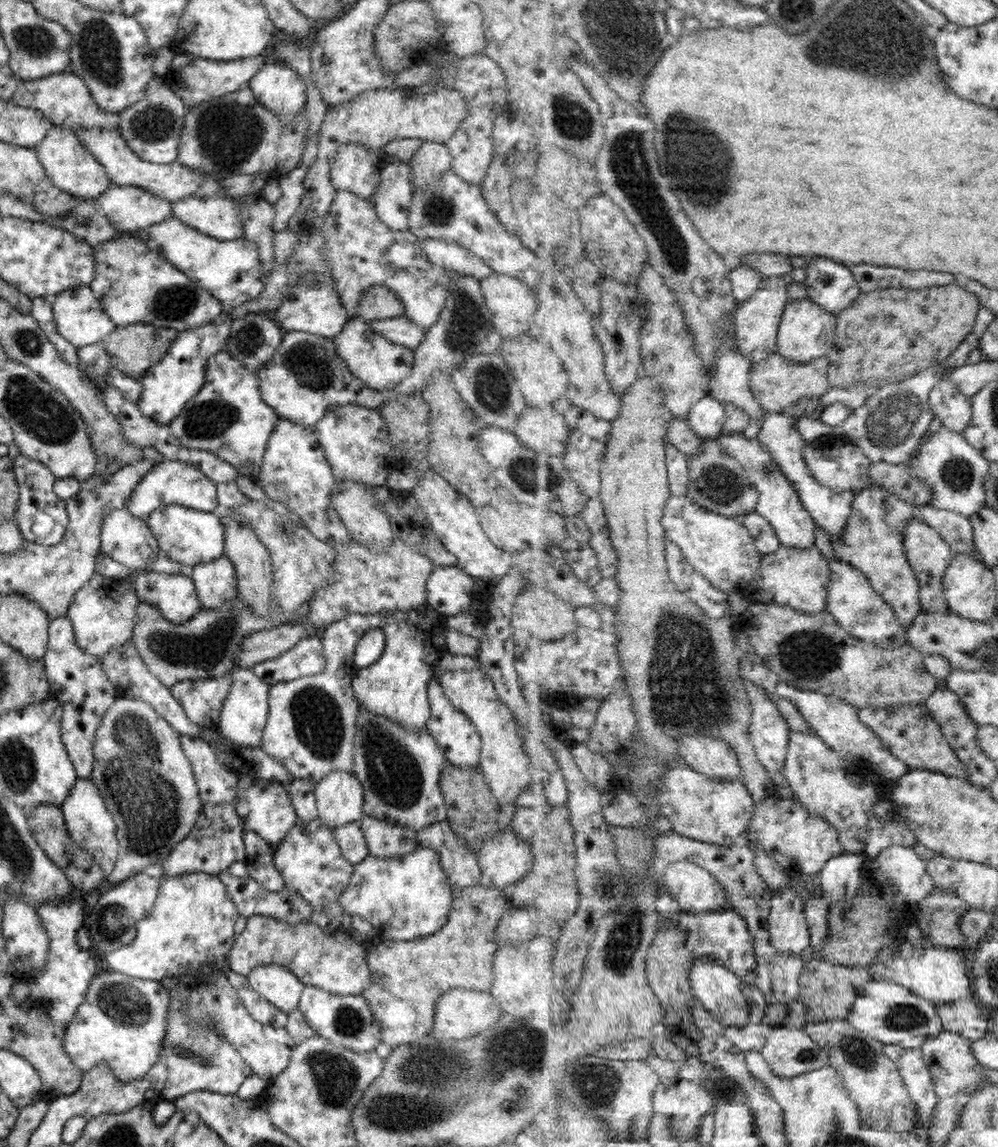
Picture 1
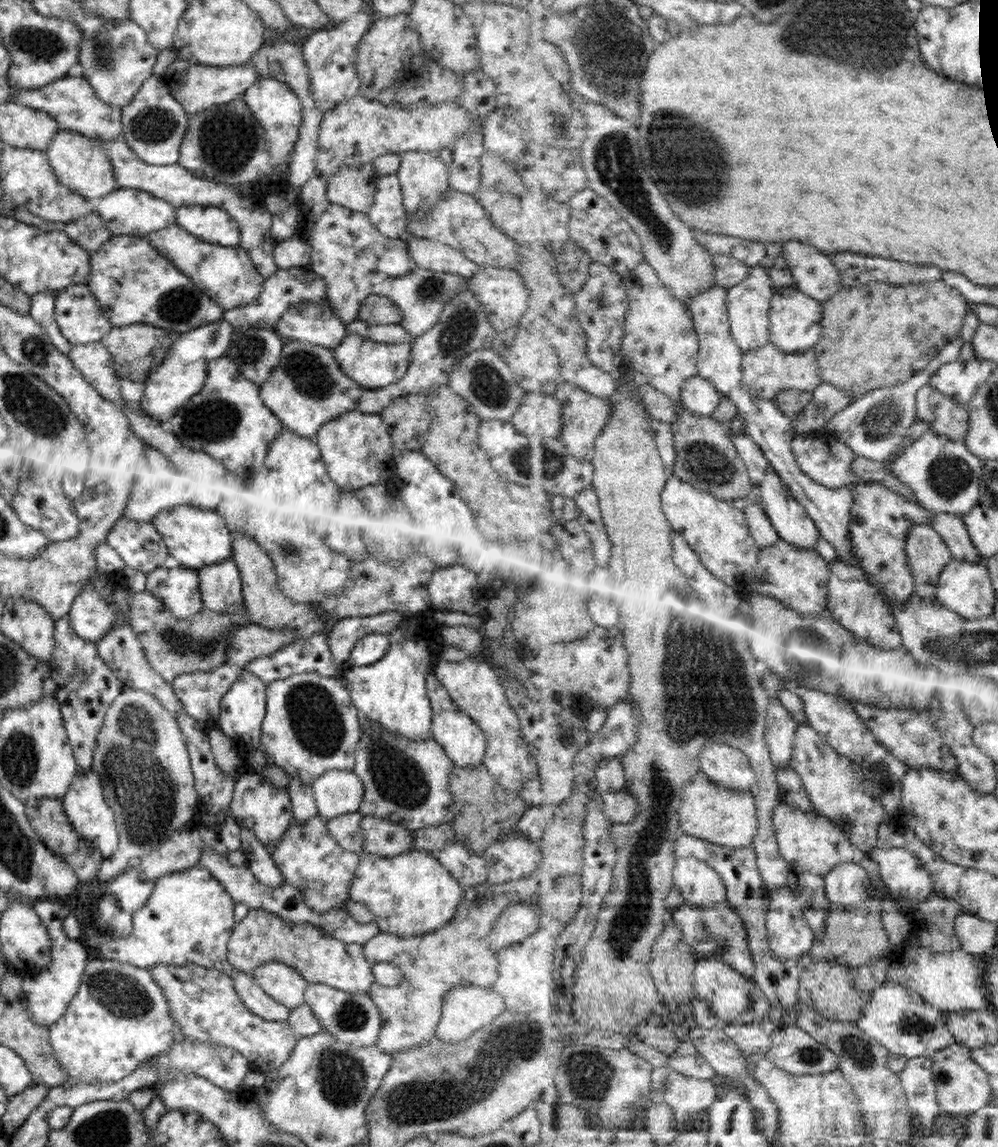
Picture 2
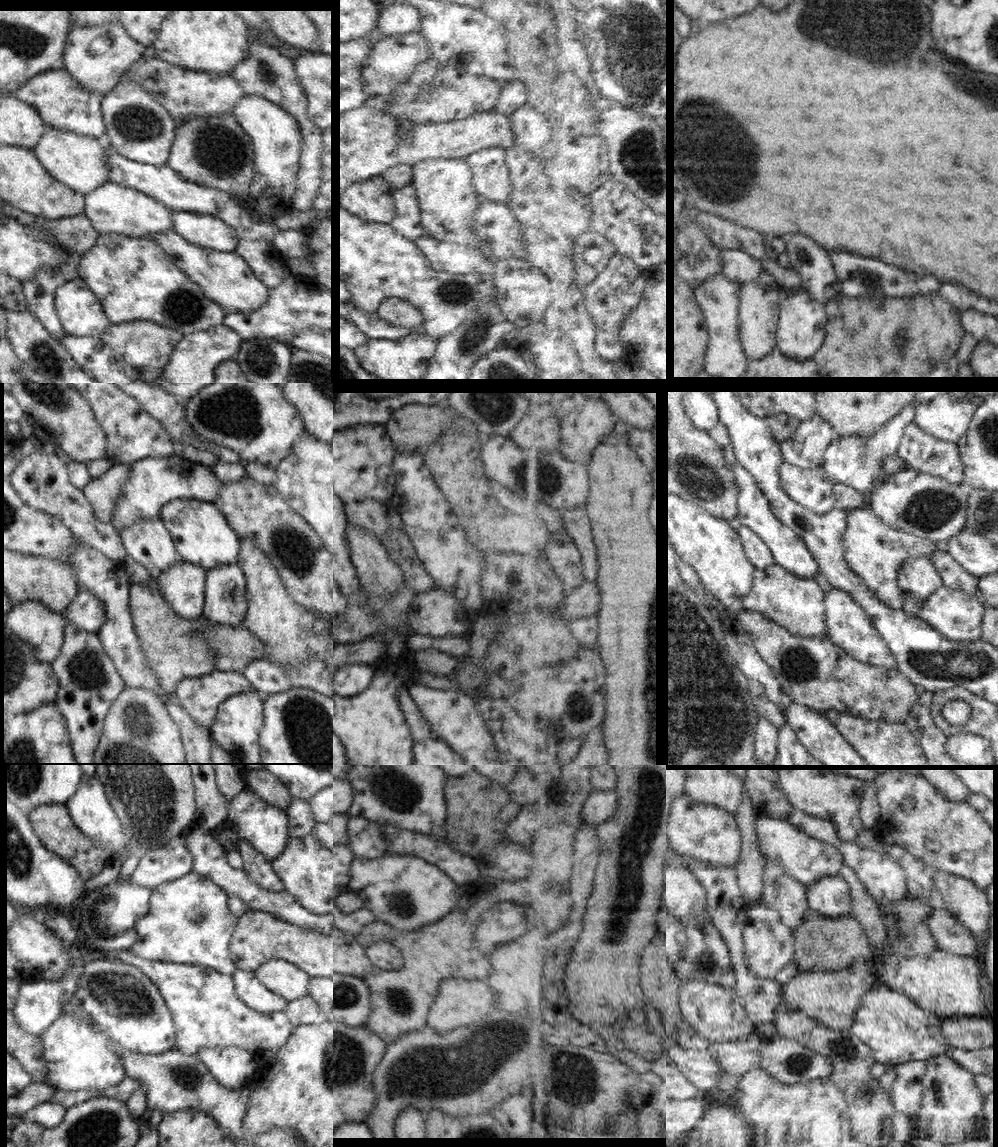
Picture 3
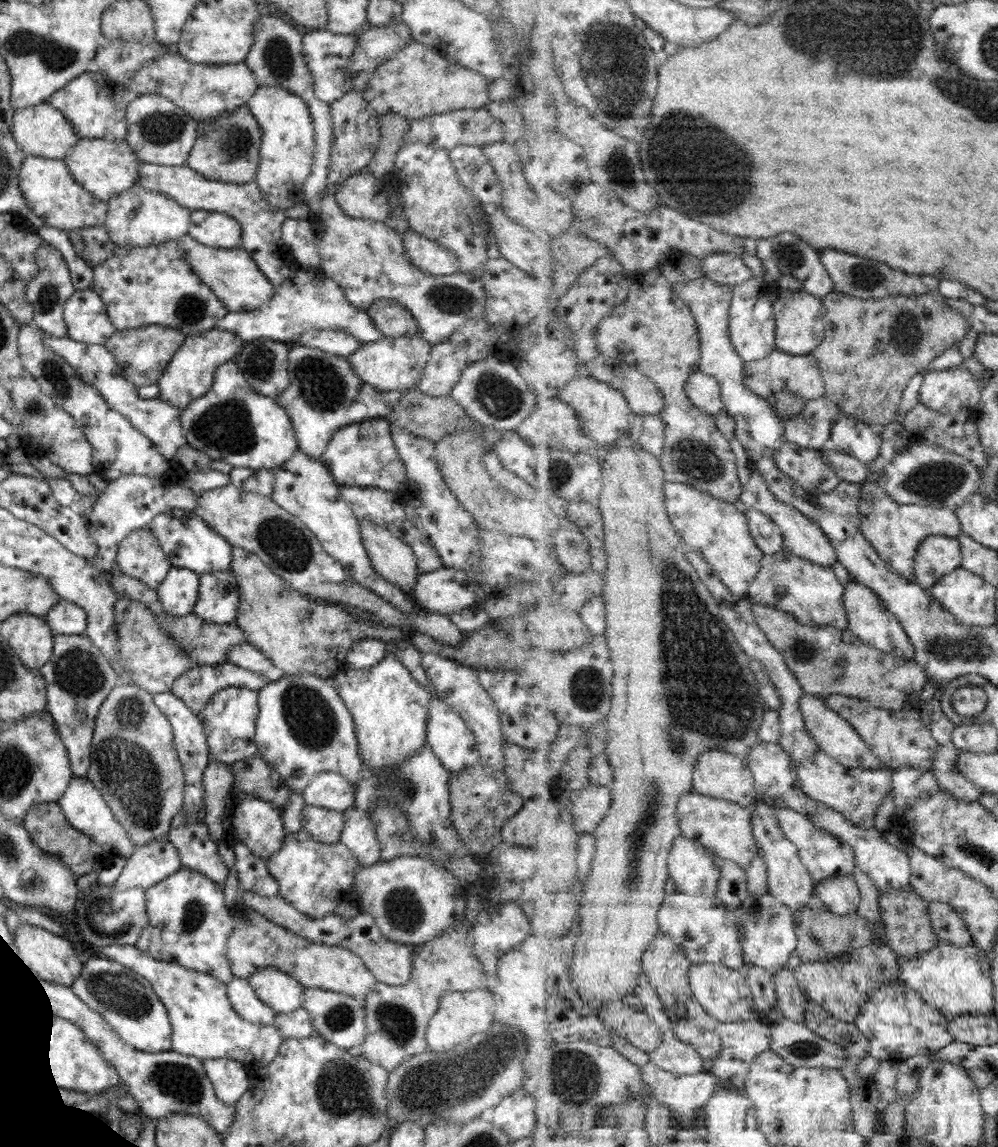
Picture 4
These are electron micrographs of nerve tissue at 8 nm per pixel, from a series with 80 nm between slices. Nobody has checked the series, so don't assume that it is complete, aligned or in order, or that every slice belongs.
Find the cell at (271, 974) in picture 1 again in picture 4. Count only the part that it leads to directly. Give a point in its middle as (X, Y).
(282, 993)

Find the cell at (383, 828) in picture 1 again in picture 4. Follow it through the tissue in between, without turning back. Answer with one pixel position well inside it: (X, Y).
(357, 833)

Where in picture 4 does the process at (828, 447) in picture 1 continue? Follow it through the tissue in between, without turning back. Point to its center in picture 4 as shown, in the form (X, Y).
(805, 466)

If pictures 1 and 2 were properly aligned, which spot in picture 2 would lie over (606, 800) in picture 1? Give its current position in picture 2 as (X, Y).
(620, 802)

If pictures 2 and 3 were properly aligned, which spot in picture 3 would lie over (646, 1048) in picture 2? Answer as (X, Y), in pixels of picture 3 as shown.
(635, 1054)

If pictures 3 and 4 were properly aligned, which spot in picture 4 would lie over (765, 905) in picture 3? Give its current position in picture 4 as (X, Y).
(775, 893)

